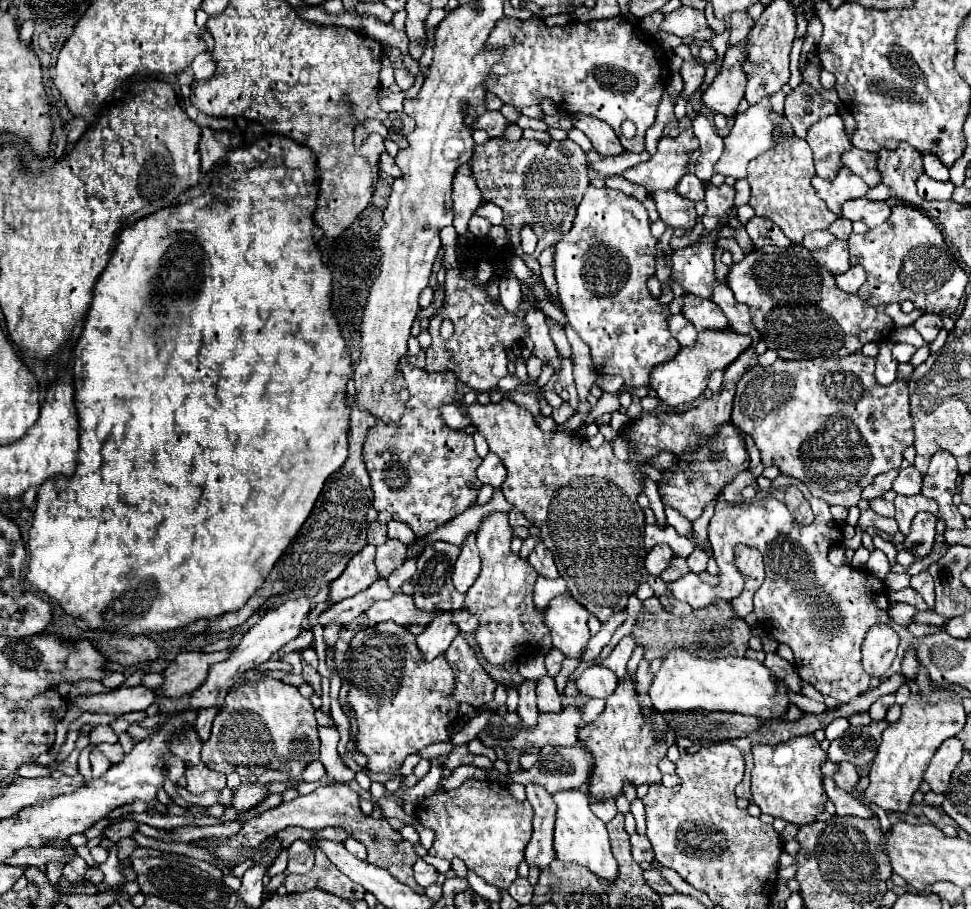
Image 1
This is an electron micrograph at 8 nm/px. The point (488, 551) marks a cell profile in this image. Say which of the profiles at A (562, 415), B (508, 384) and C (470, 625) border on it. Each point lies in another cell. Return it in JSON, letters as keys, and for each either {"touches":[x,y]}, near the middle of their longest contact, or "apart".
{"A":"apart","B":"apart","C":{"touches":[477,617]}}

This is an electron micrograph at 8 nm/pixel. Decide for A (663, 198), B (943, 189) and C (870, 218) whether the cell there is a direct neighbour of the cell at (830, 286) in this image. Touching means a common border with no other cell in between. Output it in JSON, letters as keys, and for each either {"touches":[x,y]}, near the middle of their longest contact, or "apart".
{"A":"apart","B":"apart","C":"apart"}

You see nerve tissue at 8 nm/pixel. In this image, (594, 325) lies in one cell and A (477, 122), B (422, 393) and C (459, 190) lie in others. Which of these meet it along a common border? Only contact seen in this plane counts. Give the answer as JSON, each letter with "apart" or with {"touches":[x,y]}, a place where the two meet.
{"A":"apart","B":"apart","C":"apart"}

